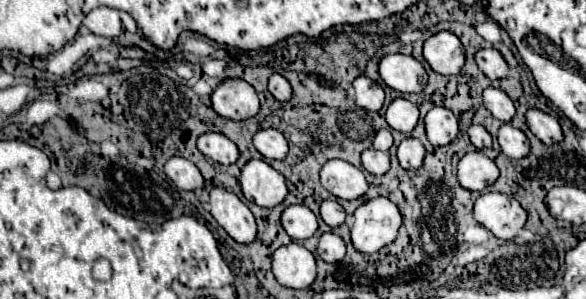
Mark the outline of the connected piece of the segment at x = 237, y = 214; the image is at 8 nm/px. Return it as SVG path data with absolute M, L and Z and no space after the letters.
M213 186L209 190L211 216L217 224L239 244L247 244L255 240L257 224L251 210L229 190Z

